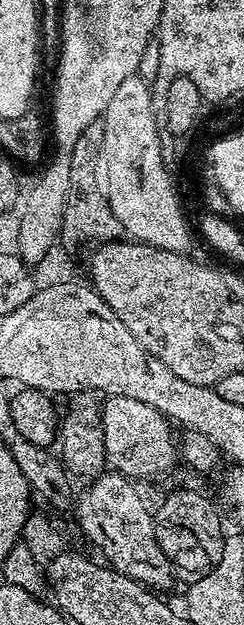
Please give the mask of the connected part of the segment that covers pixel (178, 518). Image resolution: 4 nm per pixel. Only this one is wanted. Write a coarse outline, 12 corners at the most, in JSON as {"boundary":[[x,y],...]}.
{"boundary":[[196,490],[154,517],[158,544],[188,580],[222,560],[226,529]]}

